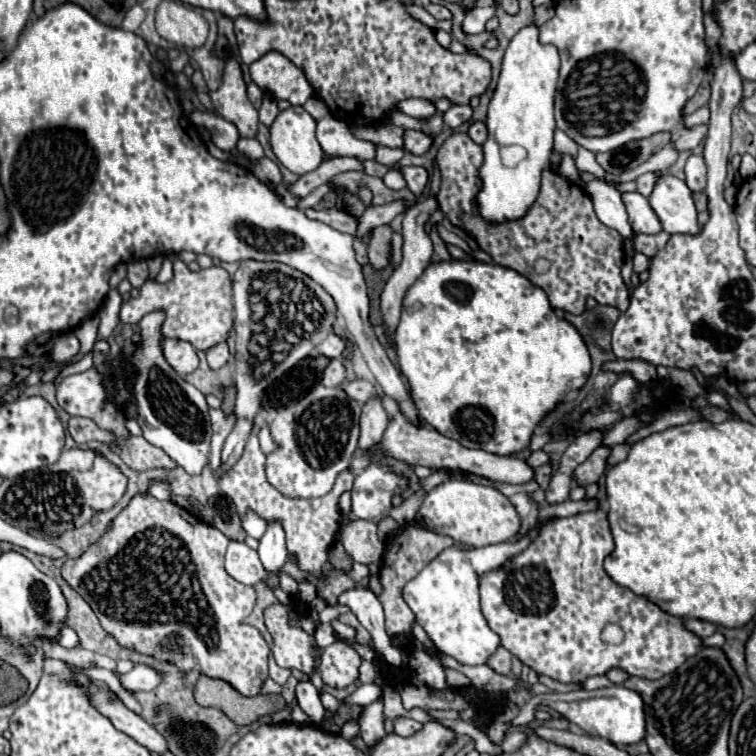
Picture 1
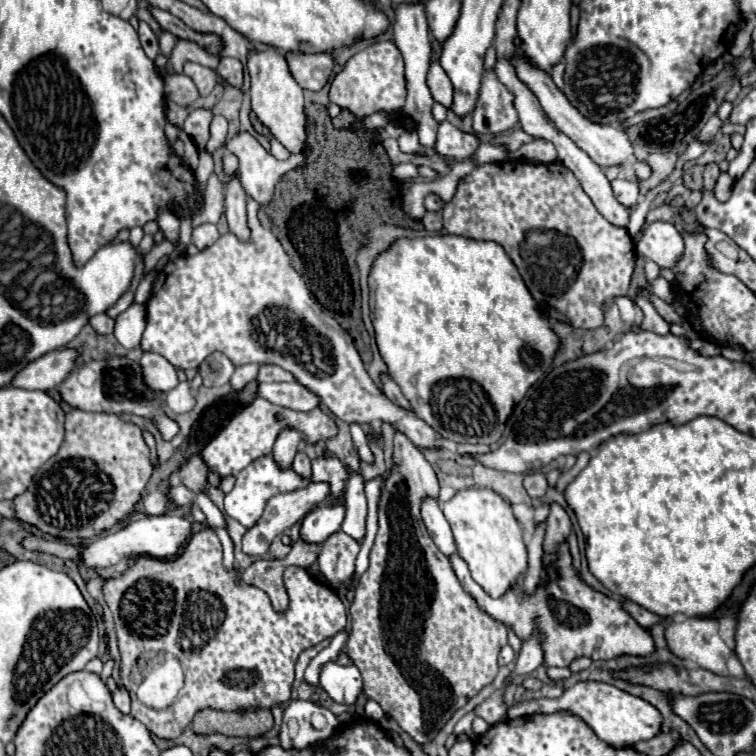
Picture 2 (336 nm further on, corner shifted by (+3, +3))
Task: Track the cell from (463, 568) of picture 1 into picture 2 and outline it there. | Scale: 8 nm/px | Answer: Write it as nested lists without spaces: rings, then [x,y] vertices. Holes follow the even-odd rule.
[[[426,498],[422,502],[422,518],[424,518],[426,530],[432,536],[434,544],[438,546],[438,550],[442,554],[448,554],[448,556],[458,554],[456,552],[456,542],[454,542],[454,536],[452,536],[452,530],[450,530],[450,524],[444,518],[442,508],[440,508],[440,504],[436,500]]]

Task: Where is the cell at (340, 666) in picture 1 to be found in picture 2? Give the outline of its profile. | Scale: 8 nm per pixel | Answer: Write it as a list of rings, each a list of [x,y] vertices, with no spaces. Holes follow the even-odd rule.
[[[210,528],[192,532],[184,544],[184,550],[176,558],[152,558],[138,556],[130,566],[116,578],[104,580],[102,592],[104,600],[114,616],[114,628],[120,648],[120,676],[122,684],[130,690],[130,670],[138,656],[146,650],[170,652],[182,662],[186,684],[178,692],[176,700],[162,710],[154,710],[142,704],[136,694],[132,696],[132,716],[148,726],[160,738],[176,738],[186,726],[190,726],[192,716],[202,708],[218,710],[240,710],[240,708],[272,708],[290,700],[290,690],[294,682],[294,666],[298,656],[320,644],[322,640],[334,638],[346,626],[346,606],[338,598],[336,590],[318,584],[304,568],[288,566],[284,572],[284,586],[290,596],[290,606],[284,614],[272,610],[270,598],[260,588],[248,584],[236,584],[238,574],[226,572],[222,566],[222,544],[218,534]]]

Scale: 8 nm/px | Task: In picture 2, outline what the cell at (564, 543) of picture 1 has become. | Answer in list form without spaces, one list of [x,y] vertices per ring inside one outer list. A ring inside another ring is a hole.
[[[564,540],[564,544],[560,544],[560,548],[556,548],[556,558],[552,560],[552,564],[548,564],[550,576],[546,580],[540,580],[540,584],[536,586],[536,590],[532,594],[528,594],[522,588],[522,584],[518,582],[504,596],[492,598],[480,588],[480,584],[476,584],[472,580],[472,576],[468,572],[468,564],[464,564],[464,560],[460,556],[450,556],[450,562],[452,562],[452,568],[458,576],[464,592],[468,592],[476,600],[476,604],[482,612],[488,612],[488,616],[492,616],[496,622],[510,628],[520,640],[528,640],[528,636],[532,636],[534,632],[540,632],[540,636],[542,636],[540,644],[544,644],[544,666],[546,668],[550,668],[550,666],[570,666],[570,662],[580,658],[580,656],[588,656],[592,660],[612,660],[612,658],[618,658],[618,656],[624,656],[624,654],[628,654],[628,656],[650,656],[656,650],[652,634],[646,628],[642,628],[626,612],[626,608],[622,606],[622,600],[616,600],[612,596],[606,596],[606,594],[594,590],[592,586],[588,586],[580,578],[580,572],[572,564],[572,554],[570,554],[570,548],[568,548],[568,540]]]

